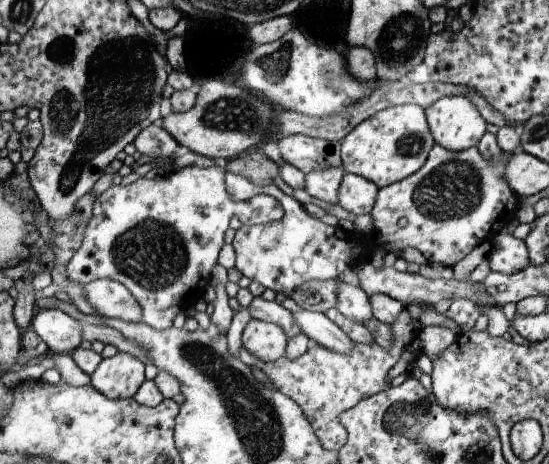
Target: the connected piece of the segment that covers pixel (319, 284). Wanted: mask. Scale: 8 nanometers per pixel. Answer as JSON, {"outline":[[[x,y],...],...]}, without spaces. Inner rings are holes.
{"outline":[[[338,279],[311,280],[300,285],[291,298],[303,309],[325,313],[330,308],[336,308],[336,290]]]}

